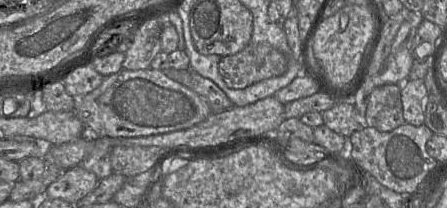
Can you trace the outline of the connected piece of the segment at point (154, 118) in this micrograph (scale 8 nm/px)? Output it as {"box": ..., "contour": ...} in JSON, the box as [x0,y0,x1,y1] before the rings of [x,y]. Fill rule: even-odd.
{"box":[74,68,212,138],"contour":[[[147,68],[127,70],[106,76],[100,86],[76,99],[74,110],[86,129],[85,136],[93,138],[127,138],[164,134],[190,128],[204,121],[212,112],[207,102],[196,92],[169,78],[162,70]]]}

